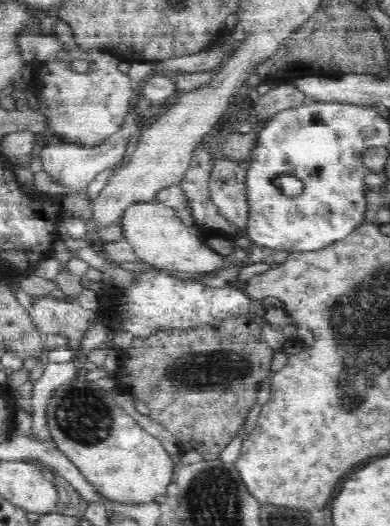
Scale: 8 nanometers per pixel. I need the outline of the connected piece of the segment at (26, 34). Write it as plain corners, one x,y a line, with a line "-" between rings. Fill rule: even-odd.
23,28
19,32
17,43
25,62
49,62
65,50
61,40
58,40
55,35
33,32
30,28

